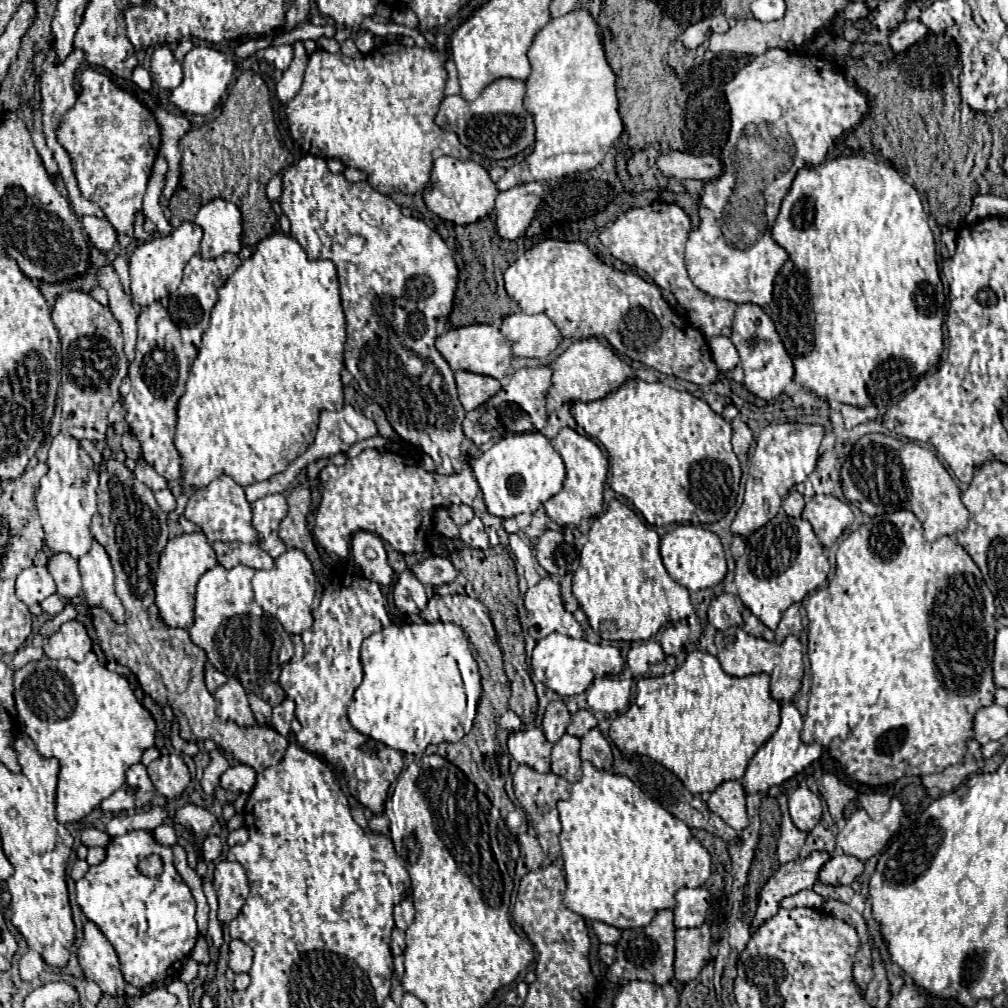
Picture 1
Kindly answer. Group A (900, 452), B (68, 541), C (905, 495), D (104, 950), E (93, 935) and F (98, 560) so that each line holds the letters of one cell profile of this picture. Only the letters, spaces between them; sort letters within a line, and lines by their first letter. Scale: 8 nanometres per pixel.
A C
B
D E
F

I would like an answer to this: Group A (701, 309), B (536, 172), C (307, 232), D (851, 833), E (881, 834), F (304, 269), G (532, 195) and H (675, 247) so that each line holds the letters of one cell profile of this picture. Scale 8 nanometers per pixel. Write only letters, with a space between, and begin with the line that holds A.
A H
B
C
D E
F
G

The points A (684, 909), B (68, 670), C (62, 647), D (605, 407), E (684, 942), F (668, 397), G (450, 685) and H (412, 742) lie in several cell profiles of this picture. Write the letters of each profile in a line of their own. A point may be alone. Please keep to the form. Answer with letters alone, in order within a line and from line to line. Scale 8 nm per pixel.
A
B
C
D F
E
G H

